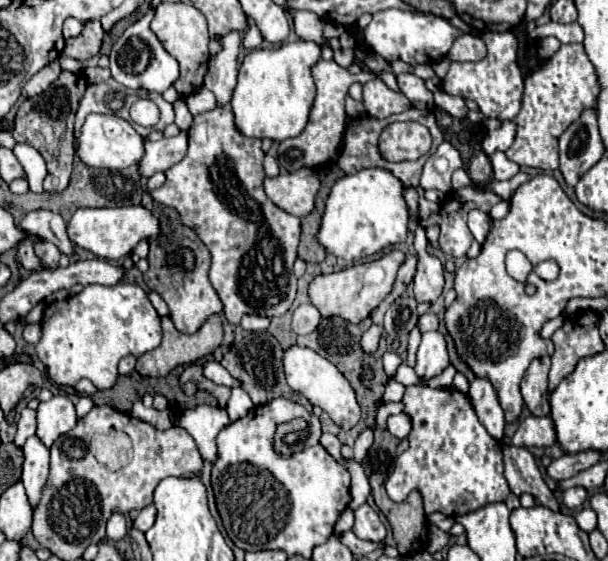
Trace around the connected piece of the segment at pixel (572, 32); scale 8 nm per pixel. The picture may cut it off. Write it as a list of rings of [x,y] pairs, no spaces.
[[[548,22],[548,24],[536,26],[536,30],[532,30],[532,38],[546,38],[550,34],[556,36],[562,44],[581,43],[584,40],[584,31],[578,22],[572,22],[572,24]]]

